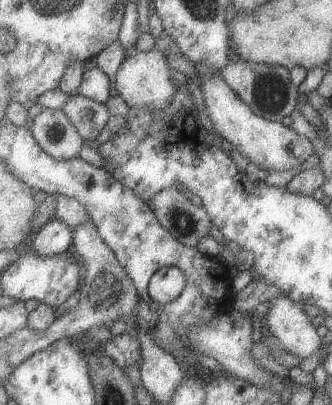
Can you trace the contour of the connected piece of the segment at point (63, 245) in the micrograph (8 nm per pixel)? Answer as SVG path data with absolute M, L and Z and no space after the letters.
M54 217L29 240L31 249L40 256L62 253L72 248L72 228Z

